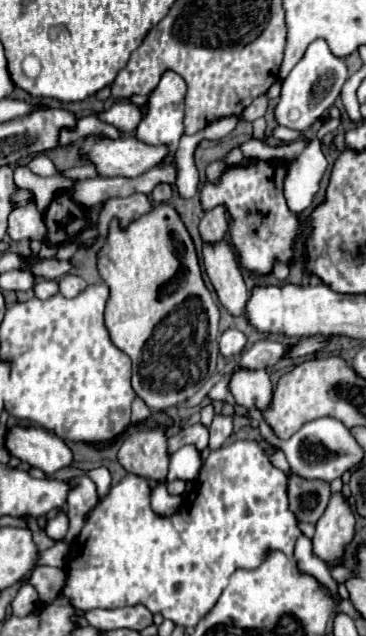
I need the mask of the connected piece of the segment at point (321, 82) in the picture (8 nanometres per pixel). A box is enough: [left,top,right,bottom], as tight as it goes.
[275,40,347,132]

